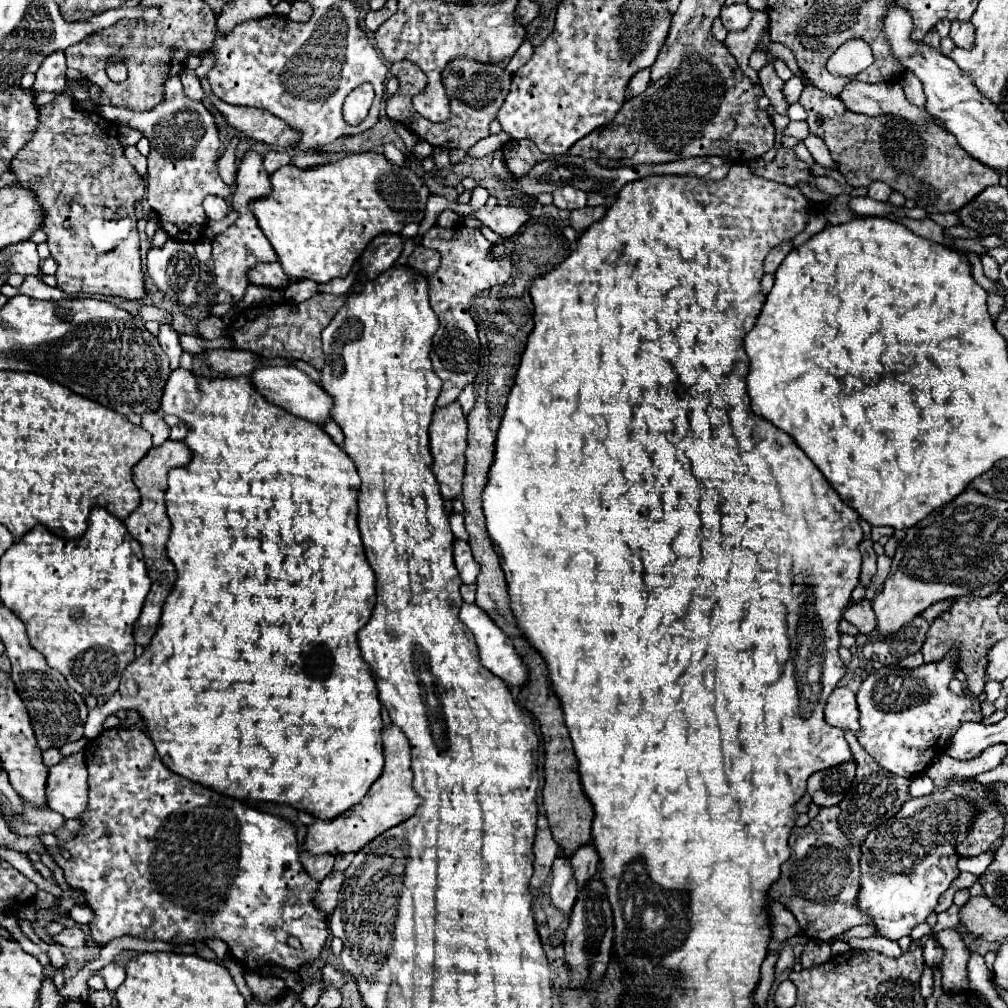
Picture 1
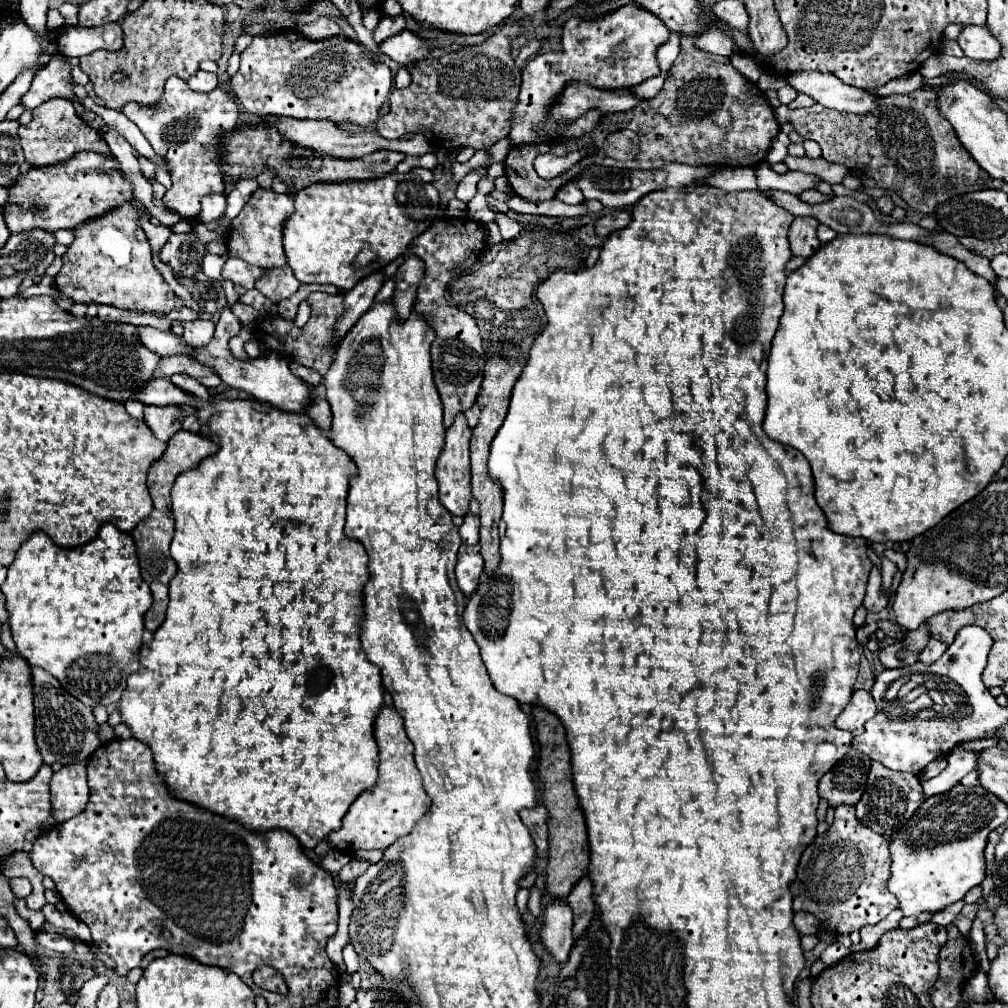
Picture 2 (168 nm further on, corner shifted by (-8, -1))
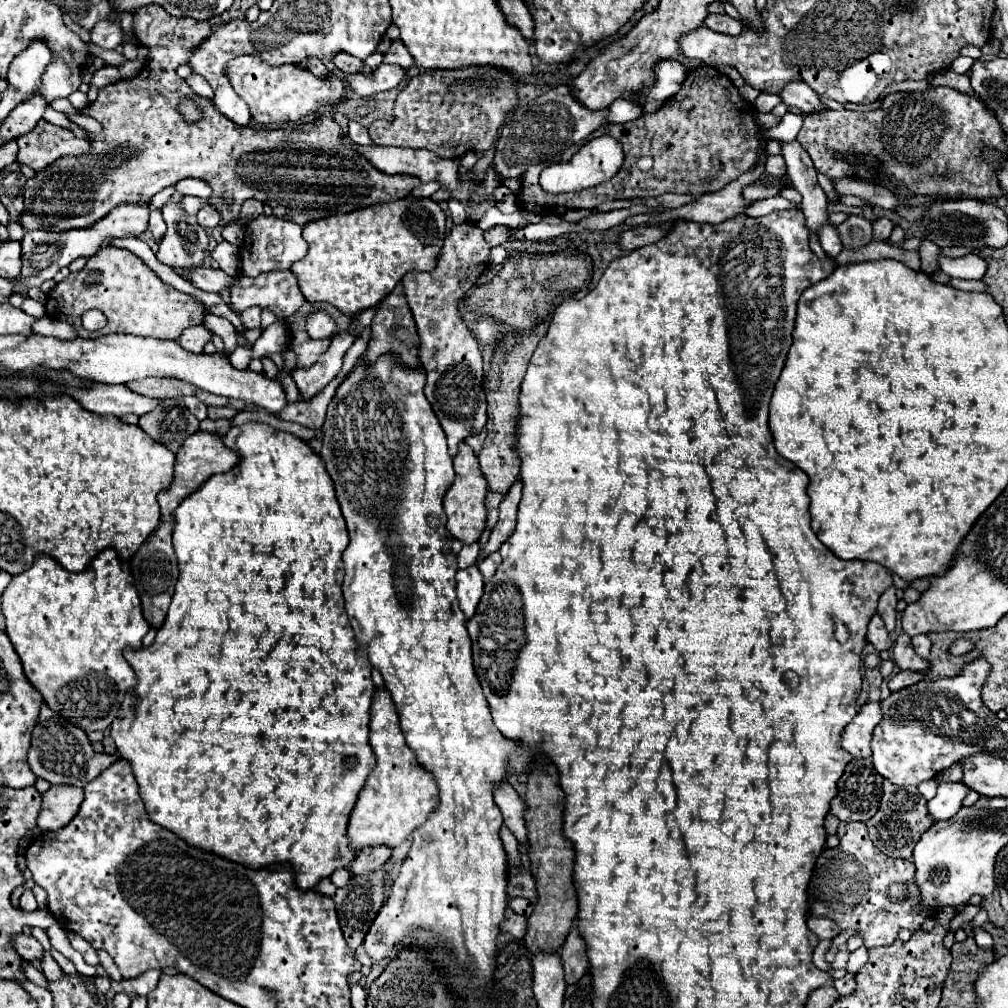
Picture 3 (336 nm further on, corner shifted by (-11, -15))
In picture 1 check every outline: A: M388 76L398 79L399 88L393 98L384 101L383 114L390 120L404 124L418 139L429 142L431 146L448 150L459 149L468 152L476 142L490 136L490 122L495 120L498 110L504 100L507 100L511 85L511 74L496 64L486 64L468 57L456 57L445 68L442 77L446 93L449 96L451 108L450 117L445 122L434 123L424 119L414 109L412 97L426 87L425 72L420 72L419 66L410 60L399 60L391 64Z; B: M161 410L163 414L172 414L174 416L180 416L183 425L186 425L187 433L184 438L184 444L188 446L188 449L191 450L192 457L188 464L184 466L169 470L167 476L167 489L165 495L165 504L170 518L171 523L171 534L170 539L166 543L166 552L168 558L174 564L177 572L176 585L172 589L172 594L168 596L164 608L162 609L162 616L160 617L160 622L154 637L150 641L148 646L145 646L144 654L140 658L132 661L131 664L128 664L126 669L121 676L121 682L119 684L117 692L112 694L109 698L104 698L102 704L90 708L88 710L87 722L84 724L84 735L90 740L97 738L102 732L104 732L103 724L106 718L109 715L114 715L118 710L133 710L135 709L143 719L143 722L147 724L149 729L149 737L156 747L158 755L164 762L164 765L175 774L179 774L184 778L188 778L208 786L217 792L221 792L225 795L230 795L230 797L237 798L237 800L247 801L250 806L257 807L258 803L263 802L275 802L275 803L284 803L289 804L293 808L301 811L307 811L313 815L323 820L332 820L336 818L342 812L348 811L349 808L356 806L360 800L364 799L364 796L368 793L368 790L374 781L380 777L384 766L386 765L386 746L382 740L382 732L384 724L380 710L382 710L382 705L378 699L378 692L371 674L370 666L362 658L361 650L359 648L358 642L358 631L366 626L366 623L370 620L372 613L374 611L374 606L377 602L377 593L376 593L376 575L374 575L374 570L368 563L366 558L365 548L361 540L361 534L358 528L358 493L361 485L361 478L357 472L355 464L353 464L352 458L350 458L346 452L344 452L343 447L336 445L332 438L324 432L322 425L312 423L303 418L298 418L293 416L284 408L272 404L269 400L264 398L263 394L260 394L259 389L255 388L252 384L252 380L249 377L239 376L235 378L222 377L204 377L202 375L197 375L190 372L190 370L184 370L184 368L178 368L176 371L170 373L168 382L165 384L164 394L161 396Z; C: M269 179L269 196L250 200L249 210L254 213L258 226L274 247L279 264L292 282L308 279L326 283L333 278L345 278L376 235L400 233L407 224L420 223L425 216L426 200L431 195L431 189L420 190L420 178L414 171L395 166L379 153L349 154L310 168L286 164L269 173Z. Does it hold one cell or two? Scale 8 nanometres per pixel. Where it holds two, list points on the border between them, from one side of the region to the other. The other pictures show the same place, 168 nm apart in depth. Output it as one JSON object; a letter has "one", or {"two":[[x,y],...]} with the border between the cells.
{"A":"one","B":"one","C":"one"}

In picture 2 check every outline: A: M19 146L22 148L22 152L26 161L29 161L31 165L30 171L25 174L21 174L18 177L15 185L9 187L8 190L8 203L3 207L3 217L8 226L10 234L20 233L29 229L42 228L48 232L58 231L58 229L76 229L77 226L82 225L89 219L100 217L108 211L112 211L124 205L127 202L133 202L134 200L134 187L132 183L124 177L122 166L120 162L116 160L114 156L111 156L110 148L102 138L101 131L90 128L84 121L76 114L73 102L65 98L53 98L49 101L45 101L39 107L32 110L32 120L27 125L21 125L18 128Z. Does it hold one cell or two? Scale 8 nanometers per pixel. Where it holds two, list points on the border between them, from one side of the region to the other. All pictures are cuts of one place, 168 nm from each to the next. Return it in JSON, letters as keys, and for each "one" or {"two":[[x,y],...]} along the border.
{"A":{"two":[[110,155],[84,150],[63,161],[31,168]]}}

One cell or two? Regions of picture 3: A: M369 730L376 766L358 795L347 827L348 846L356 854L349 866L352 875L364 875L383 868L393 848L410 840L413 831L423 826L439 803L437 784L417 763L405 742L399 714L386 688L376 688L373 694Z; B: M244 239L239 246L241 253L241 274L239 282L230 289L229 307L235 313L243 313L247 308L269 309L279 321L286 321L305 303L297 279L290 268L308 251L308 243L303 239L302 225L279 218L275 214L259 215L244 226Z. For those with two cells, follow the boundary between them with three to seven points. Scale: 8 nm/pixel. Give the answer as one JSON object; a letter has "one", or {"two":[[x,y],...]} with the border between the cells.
{"A":{"two":[[391,850],[384,845],[374,845],[368,846],[356,854]]},"B":{"two":[[289,270],[268,270],[254,277],[242,275]]}}

